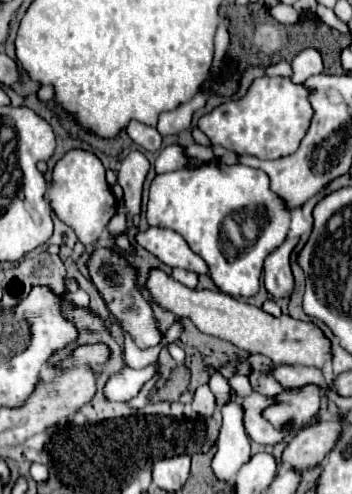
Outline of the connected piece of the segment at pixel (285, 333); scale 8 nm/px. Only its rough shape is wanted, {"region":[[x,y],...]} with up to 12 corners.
{"region":[[162,270],[152,298],[198,330],[274,364],[322,368],[330,342],[310,322]]}

